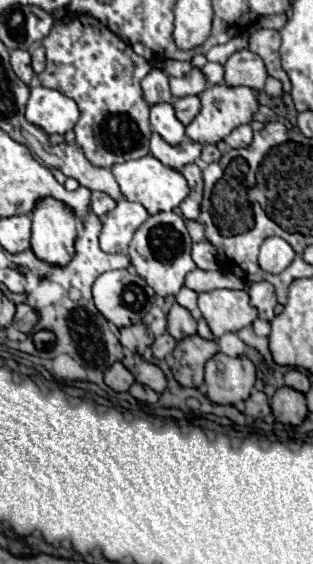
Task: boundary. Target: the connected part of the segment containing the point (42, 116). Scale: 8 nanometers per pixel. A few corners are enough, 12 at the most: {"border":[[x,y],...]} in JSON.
{"border":[[45,86],[31,88],[25,116],[47,134],[79,120],[75,100]]}

